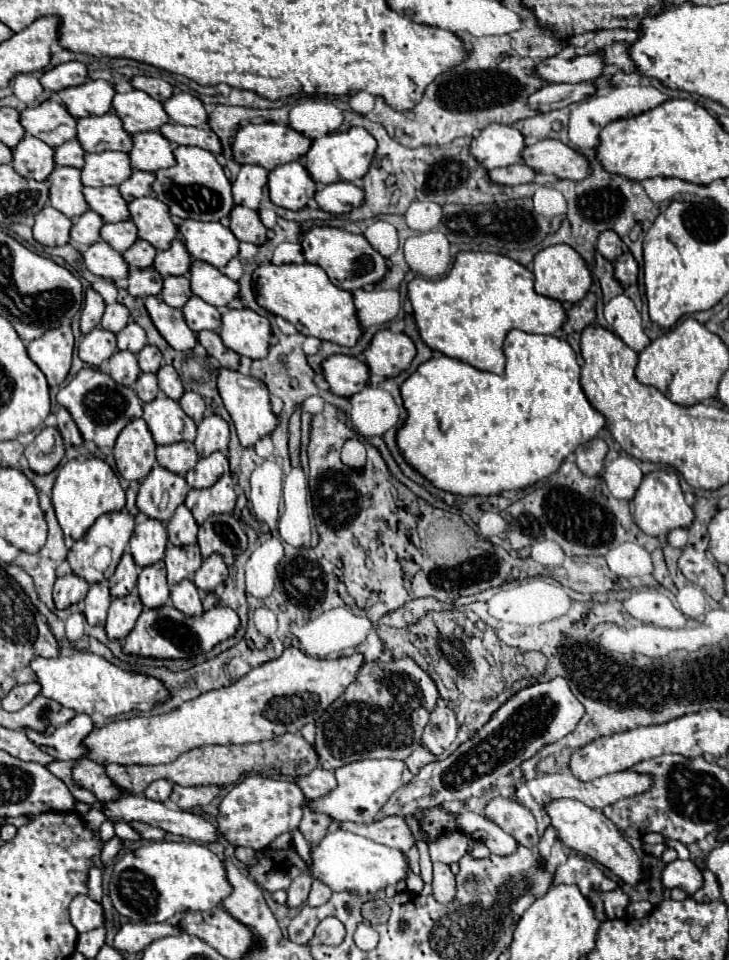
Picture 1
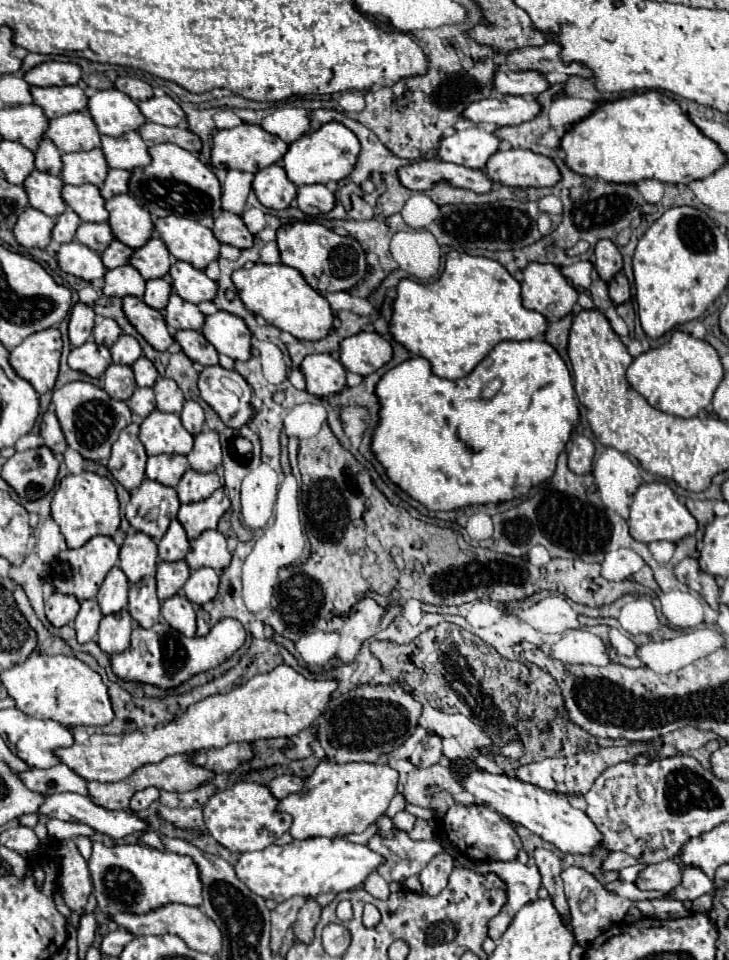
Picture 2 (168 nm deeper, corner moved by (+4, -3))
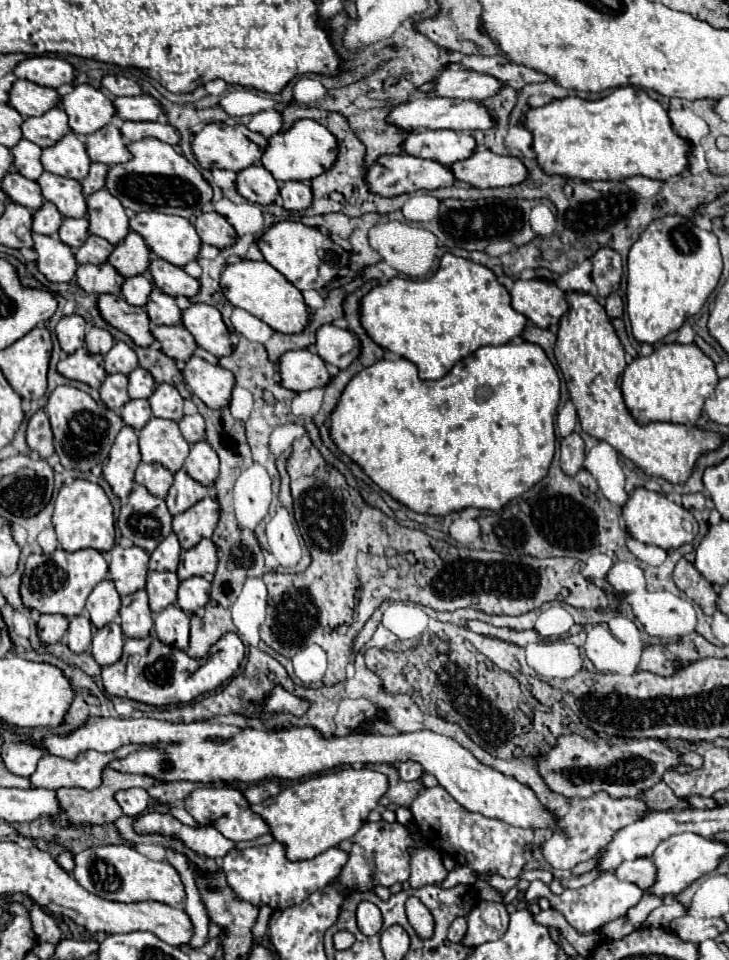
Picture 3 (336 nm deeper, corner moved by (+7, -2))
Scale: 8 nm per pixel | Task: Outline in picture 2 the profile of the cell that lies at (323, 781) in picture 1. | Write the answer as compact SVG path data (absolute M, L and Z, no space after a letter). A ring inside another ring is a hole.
M277 776L267 784L267 788L269 788L269 792L273 792L273 798L281 800L293 792L299 792L303 788L303 784L305 784L305 780L299 776Z

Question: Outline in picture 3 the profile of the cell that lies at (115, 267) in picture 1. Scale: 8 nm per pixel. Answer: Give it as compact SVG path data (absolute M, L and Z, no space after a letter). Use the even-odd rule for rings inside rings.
M34 233L34 249L38 253L38 269L50 281L72 281L78 271L74 251L58 239L58 235Z

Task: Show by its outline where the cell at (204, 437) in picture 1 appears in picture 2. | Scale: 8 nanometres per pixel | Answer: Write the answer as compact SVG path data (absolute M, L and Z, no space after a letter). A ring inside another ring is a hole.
M205 430L195 436L195 446L187 454L189 466L197 472L215 472L221 466L221 444L215 430Z

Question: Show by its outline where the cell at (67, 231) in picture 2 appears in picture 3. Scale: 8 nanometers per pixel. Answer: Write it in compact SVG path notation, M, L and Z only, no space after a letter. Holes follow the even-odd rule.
M44 203L36 213L34 213L34 223L32 223L32 231L34 233L42 233L42 235L56 235L58 227L62 225L62 215L60 211L54 207L54 203Z

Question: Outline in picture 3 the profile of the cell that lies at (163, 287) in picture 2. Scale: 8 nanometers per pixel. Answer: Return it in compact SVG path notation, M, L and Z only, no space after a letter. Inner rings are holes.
M136 275L136 277L126 279L126 283L122 285L122 295L130 305L146 307L146 299L150 297L152 289L154 289L154 283L150 277Z

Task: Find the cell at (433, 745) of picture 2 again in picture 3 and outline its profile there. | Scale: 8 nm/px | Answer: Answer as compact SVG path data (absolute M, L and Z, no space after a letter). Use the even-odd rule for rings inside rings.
M402 761L402 763L396 763L396 769L400 773L400 777L404 781L414 781L414 779L420 779L422 777L422 765L418 761Z

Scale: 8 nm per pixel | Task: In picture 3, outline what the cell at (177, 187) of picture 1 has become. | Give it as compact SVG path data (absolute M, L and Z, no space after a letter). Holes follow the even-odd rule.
M142 139L130 143L130 153L134 159L130 163L120 163L110 167L106 189L122 201L130 211L160 211L160 209L186 209L192 215L198 215L204 205L212 201L212 187L200 173L200 169L180 155L172 145L160 139Z

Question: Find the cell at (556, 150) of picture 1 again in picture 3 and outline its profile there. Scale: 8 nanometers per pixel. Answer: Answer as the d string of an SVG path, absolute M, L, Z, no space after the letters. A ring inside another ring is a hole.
M480 149L470 159L450 165L450 169L458 181L480 189L520 185L528 179L528 169L518 157L498 155L490 149Z

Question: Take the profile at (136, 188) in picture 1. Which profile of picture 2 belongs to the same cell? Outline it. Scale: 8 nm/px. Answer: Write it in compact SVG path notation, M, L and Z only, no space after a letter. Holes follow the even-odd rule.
M109 170L103 186L99 188L99 192L105 200L109 200L115 194L127 192L127 182L129 182L129 172L127 170Z

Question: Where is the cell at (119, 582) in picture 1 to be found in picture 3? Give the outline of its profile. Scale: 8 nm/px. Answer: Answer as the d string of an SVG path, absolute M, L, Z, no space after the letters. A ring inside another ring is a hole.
M106 579L94 587L94 591L90 593L86 601L86 611L94 627L104 627L106 623L112 623L118 619L120 595L112 579Z

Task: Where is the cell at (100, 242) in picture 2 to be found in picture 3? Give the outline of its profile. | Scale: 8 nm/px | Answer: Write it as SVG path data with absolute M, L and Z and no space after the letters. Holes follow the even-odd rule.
M86 217L82 219L64 219L62 221L62 227L58 231L58 237L72 249L78 249L82 247L82 243L86 243L86 239L90 237L90 231L88 231L90 223Z

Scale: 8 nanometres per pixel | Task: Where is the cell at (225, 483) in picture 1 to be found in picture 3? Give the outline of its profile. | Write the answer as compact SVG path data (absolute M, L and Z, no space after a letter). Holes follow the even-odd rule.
M204 497L202 501L192 505L188 511L174 515L172 529L176 531L182 549L190 549L200 539L212 537L218 517L220 517L220 505L212 497Z

